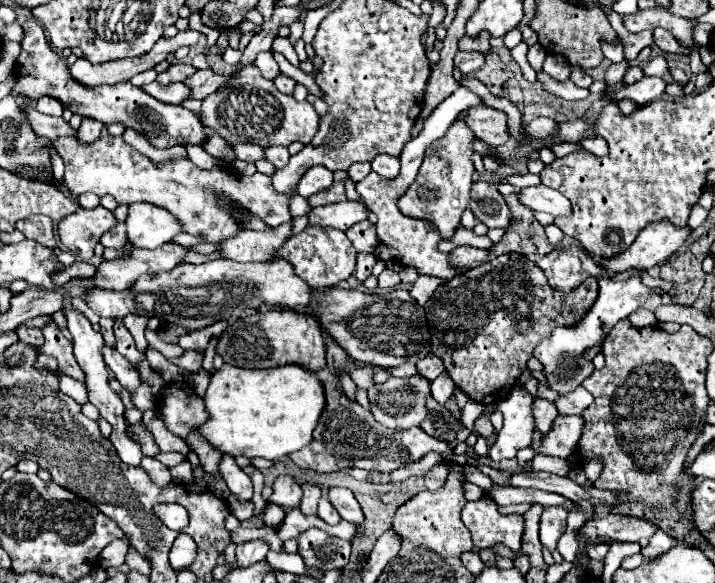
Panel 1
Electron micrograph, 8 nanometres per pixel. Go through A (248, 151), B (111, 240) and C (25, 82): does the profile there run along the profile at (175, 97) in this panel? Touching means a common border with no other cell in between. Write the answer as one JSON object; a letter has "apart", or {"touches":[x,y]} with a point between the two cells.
{"A":"apart","B":"apart","C":{"touches":[158,100]}}

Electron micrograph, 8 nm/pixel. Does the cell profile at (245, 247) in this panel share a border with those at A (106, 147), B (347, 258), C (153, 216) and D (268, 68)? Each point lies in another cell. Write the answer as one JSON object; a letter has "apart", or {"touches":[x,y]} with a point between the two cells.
{"A":{"touches":[230,237]},"B":{"touches":[279,246]},"C":"apart","D":"apart"}

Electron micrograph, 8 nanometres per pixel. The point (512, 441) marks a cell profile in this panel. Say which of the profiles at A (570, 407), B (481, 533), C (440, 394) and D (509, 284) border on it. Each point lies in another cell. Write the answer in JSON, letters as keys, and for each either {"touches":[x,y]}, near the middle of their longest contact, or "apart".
{"A":"apart","B":"apart","C":"apart","D":{"touches":[508,395]}}

